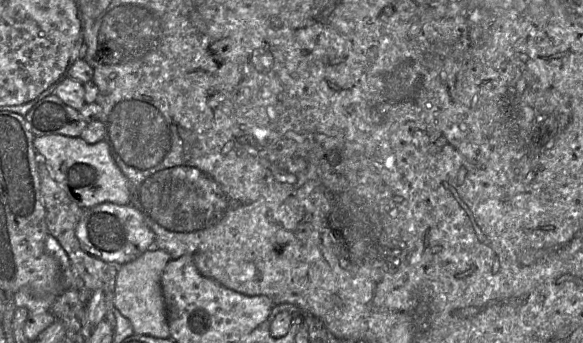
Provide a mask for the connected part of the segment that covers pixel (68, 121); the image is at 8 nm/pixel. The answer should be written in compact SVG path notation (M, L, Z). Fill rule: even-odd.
M55 94L40 99L24 118L35 136L79 137L87 126L80 112L64 103Z

